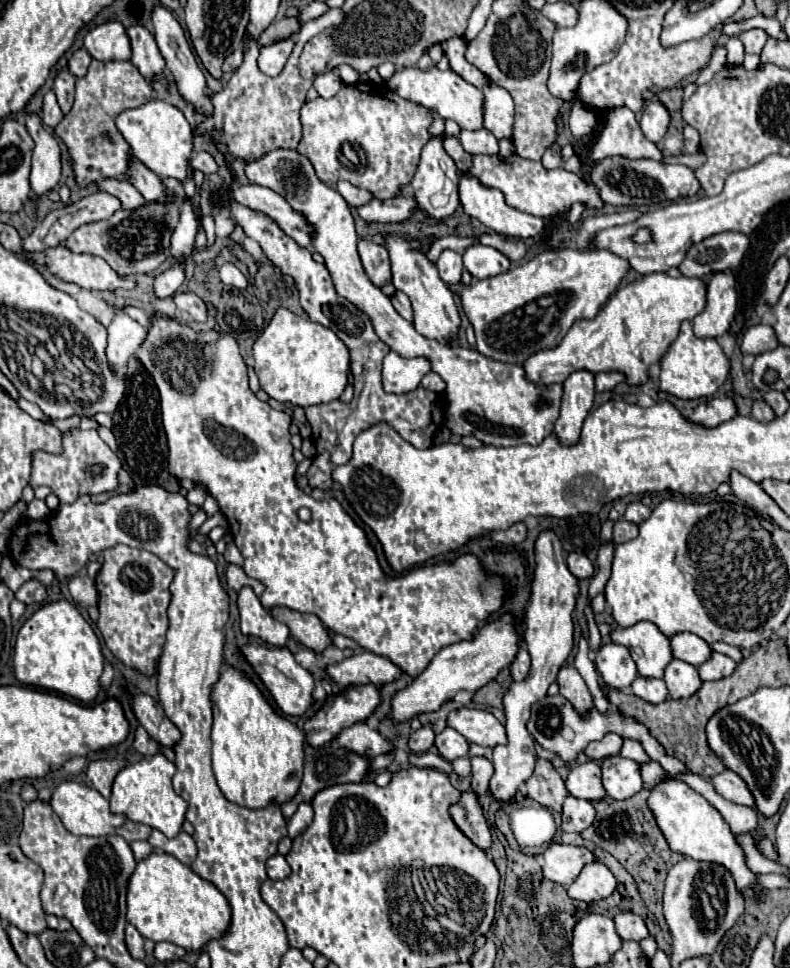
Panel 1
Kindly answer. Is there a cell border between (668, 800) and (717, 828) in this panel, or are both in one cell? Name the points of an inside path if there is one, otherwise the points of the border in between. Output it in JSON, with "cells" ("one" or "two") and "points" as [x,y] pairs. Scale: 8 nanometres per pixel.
{"cells":"one","points":[[688,816]]}

